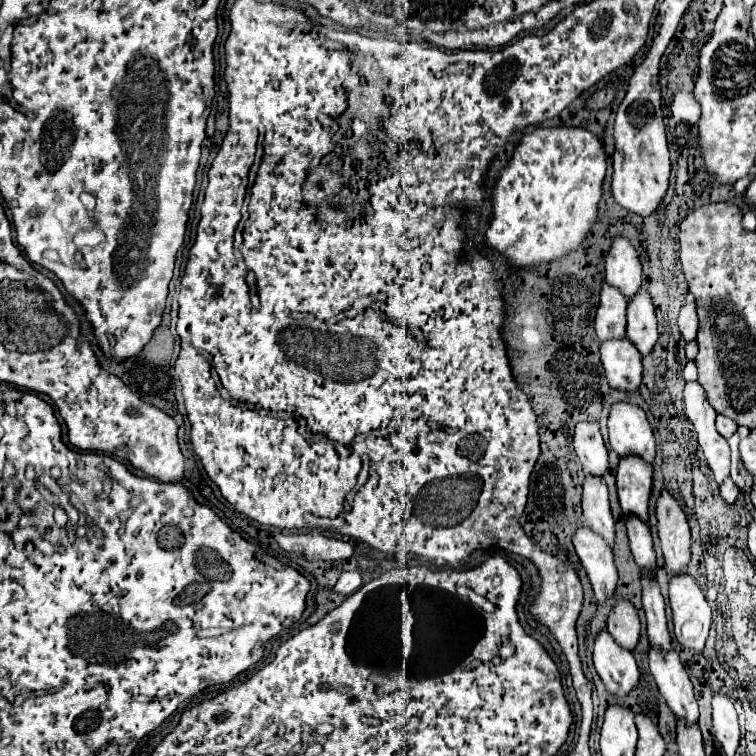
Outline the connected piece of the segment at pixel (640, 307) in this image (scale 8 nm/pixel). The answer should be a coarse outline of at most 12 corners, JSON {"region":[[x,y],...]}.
{"region":[[645,288],[629,298],[627,338],[645,356],[657,342],[657,318]]}

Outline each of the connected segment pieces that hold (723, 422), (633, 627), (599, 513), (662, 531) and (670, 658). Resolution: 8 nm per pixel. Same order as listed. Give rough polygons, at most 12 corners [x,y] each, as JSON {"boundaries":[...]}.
{"boundaries":[[[717,416],[717,432],[731,438],[737,424],[727,416]],[[627,600],[615,602],[607,630],[633,650],[639,640],[639,618]],[[599,476],[583,480],[583,516],[611,546],[615,522],[607,486]],[[665,488],[655,516],[665,566],[673,576],[691,556],[685,512]],[[649,648],[649,670],[675,716],[697,722],[693,684],[675,650]]]}

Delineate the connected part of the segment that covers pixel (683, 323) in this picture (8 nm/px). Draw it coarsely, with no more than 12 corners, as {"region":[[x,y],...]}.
{"region":[[689,298],[679,312],[679,330],[685,342],[697,336],[695,302]]}

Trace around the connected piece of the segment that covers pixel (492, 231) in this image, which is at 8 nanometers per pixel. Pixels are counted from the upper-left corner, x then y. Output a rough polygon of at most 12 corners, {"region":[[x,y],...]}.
{"region":[[525,134],[493,190],[487,246],[569,254],[597,218],[603,144]]}

